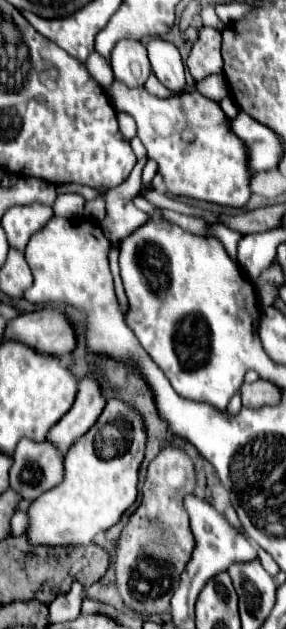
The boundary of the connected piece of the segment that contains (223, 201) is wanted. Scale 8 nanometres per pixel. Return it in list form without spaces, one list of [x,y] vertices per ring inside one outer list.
[[[117,79],[105,89],[105,93],[115,111],[127,113],[135,119],[137,137],[145,145],[147,157],[159,163],[159,173],[163,175],[169,193],[187,195],[223,207],[245,207],[251,197],[245,145],[229,133],[229,119],[215,101],[203,97],[199,91],[159,99],[149,95],[145,87],[127,87]]]

